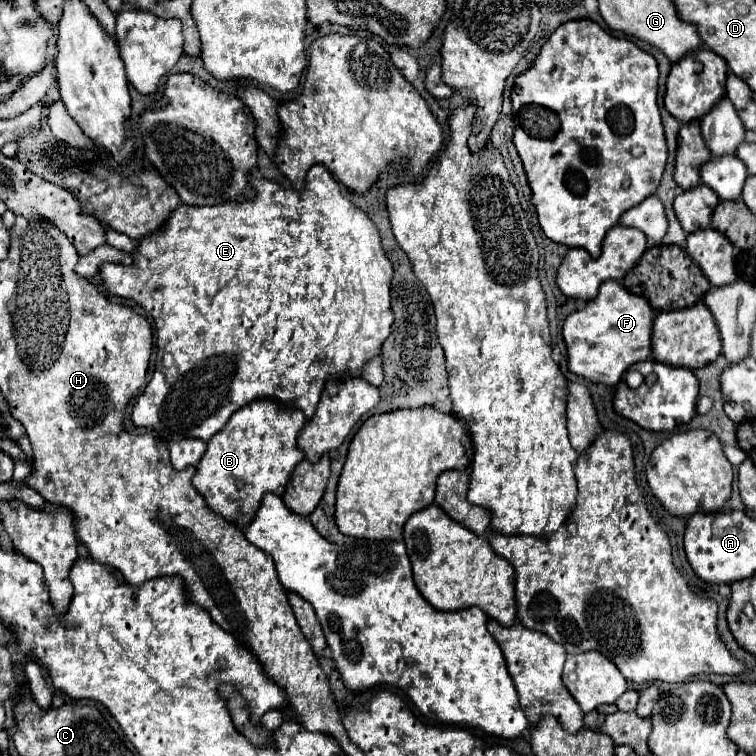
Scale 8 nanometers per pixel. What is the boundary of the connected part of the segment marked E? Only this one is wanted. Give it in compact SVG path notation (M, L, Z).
M313 165L305 177L305 189L297 191L295 187L281 187L269 179L253 179L251 187L255 189L255 197L249 201L225 201L219 205L179 205L173 209L169 219L161 229L139 239L137 249L131 255L133 263L103 263L99 267L99 275L103 279L103 287L109 295L119 295L133 299L139 303L155 321L157 327L157 349L165 353L163 361L169 363L165 369L155 369L151 381L139 395L133 409L133 423L137 427L151 427L163 441L181 441L189 437L197 437L209 441L217 431L225 427L229 417L243 405L255 399L277 399L285 405L299 407L307 419L313 417L315 407L319 403L319 395L323 391L325 379L343 377L343 375L359 375L363 365L381 351L383 341L391 333L393 313L389 305L389 283L391 283L391 263L381 249L381 237L371 219L357 205L353 205L343 191L343 187L333 179L333 175L323 165Z

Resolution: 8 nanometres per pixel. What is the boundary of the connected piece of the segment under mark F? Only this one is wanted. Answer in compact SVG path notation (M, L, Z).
M605 281L599 295L589 301L585 309L579 309L565 319L563 337L567 345L569 371L593 383L617 387L633 363L651 357L653 319L655 311L645 303L645 299L641 299L641 295L625 291L617 281Z

